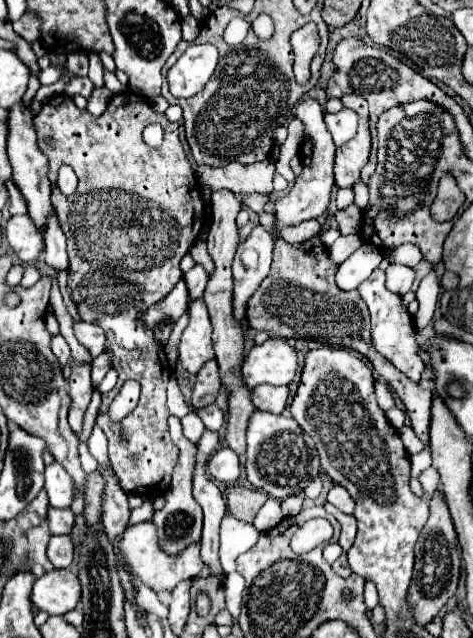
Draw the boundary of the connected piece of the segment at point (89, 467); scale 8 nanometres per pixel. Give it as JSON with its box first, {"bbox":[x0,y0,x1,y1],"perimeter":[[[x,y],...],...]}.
{"bbox":[79,444,97,474],"perimeter":[[[79,444],[79,454],[81,454],[81,464],[83,464],[83,470],[85,470],[87,474],[95,472],[95,470],[97,470],[97,460],[89,454],[89,450],[87,450],[87,446],[85,446],[85,444]]]}

